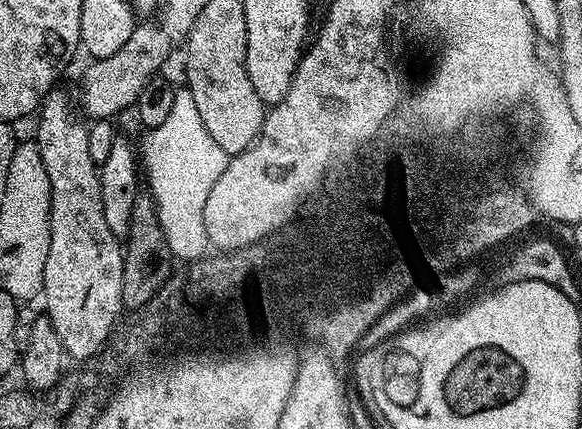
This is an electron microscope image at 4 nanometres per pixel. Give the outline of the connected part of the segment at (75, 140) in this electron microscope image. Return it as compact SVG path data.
M50 91L42 99L42 107L36 113L36 143L50 187L50 241L48 262L44 262L42 296L46 300L45 315L52 322L67 357L74 362L90 362L106 347L106 340L115 331L116 321L124 308L121 298L124 248L119 237L108 230L108 222L104 222L104 202L100 202L99 165L94 164L88 154L87 125L78 121L75 101L73 104L68 93L58 91Z

